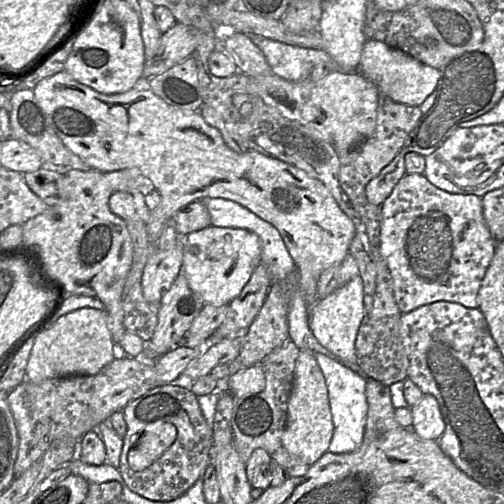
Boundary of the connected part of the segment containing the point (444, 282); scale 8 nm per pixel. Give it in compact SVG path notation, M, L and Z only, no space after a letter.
M406 173L381 208L380 253L390 270L394 298L402 313L441 301L478 309L479 289L497 247L483 216L482 198L451 194L435 187L423 174Z

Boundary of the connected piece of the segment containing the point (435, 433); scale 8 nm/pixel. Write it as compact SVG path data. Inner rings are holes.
M426 394L410 408L413 418L411 429L423 439L438 440L444 433L445 422L436 398Z

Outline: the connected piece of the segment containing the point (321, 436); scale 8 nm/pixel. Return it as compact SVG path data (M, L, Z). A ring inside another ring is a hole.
M302 350L295 365L294 381L287 408L287 424L282 444L289 453L308 465L315 463L328 451L333 435L333 417L328 388L315 353Z

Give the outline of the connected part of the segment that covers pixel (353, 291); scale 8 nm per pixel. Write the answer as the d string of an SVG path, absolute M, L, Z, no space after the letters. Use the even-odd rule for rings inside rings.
M355 276L324 299L319 299L309 309L308 323L315 339L343 364L357 364L355 341L365 316L363 280Z

